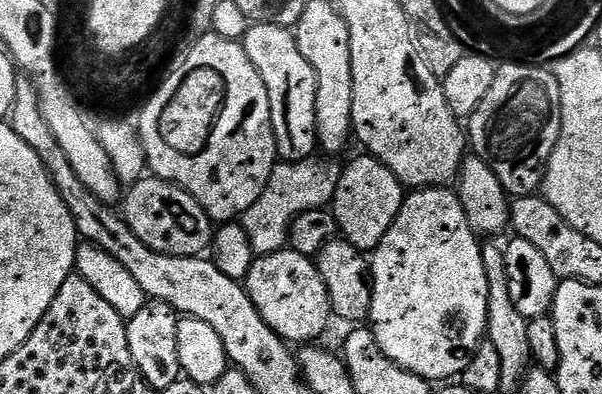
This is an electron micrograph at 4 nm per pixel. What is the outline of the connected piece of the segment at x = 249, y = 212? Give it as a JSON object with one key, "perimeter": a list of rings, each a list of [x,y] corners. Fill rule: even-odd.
{"perimeter":[[[277,163],[272,170],[272,179],[264,188],[264,193],[256,199],[254,206],[245,210],[242,225],[255,257],[285,251],[288,231],[292,229],[296,217],[315,208],[327,209],[331,205],[340,181],[341,169],[332,168],[327,172],[322,165],[316,163]]]}

